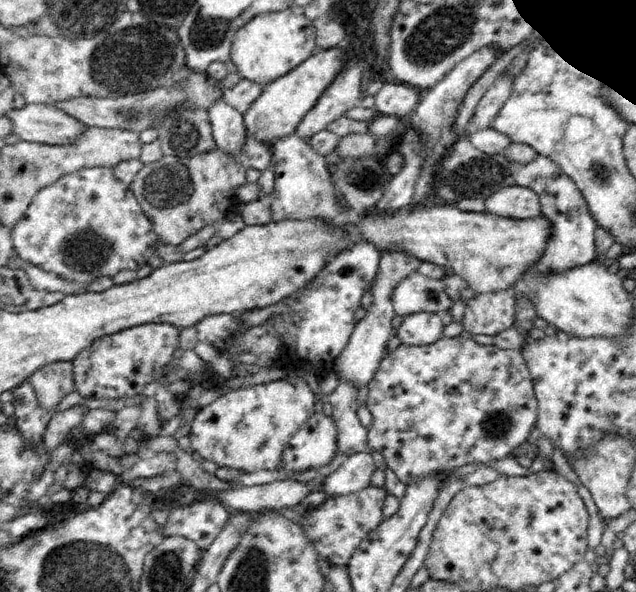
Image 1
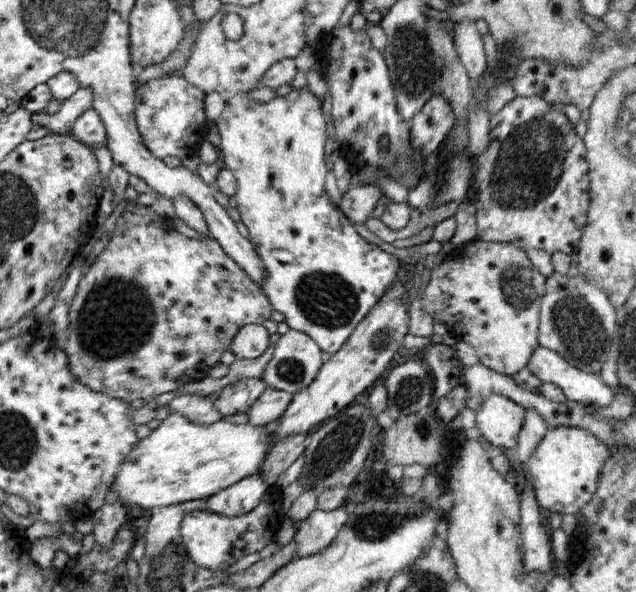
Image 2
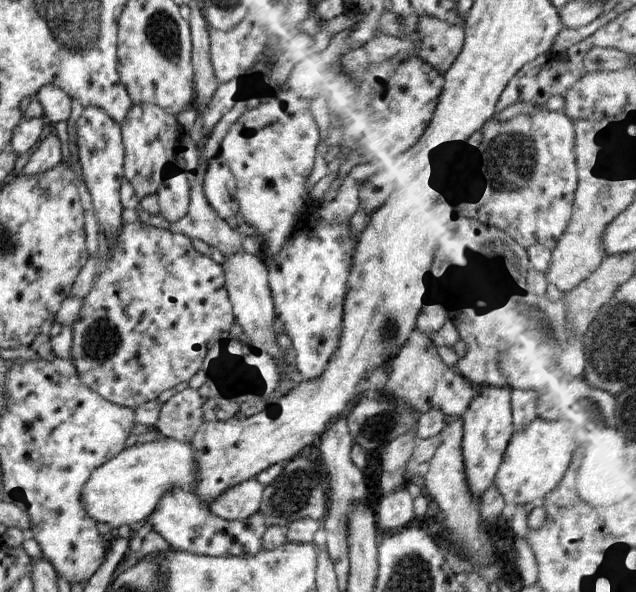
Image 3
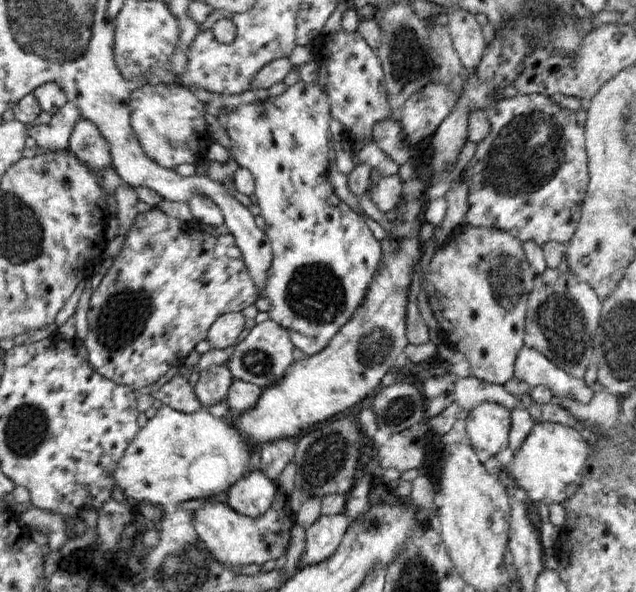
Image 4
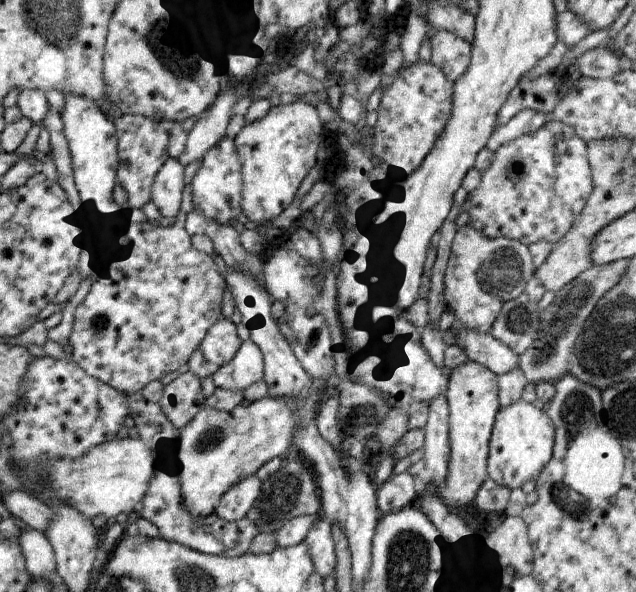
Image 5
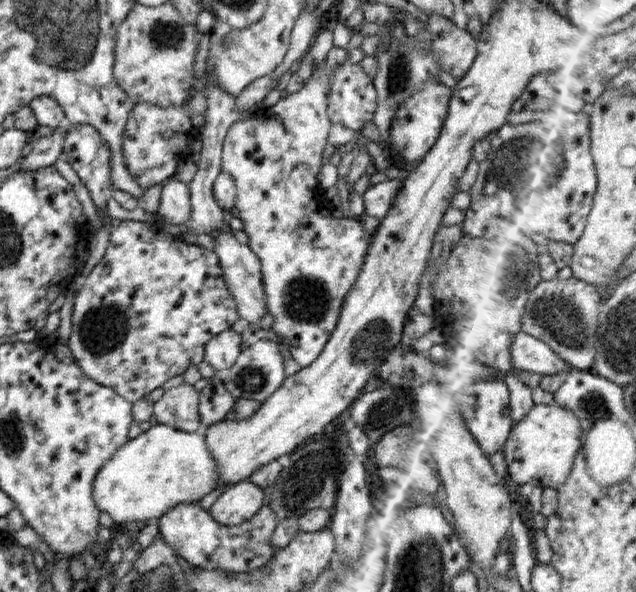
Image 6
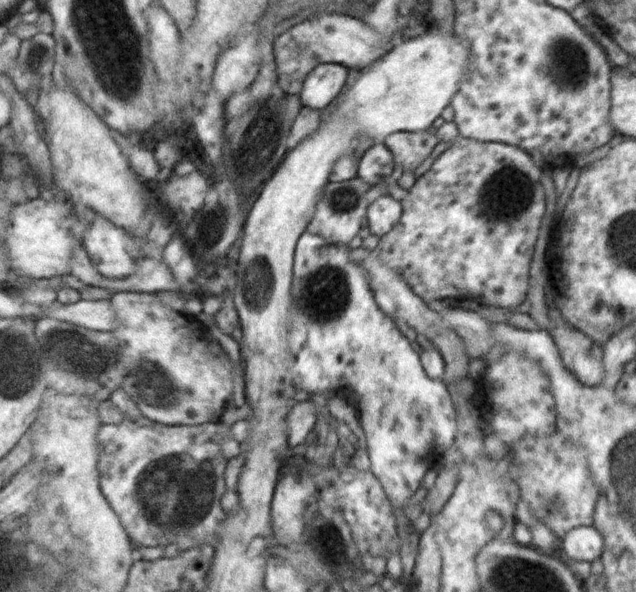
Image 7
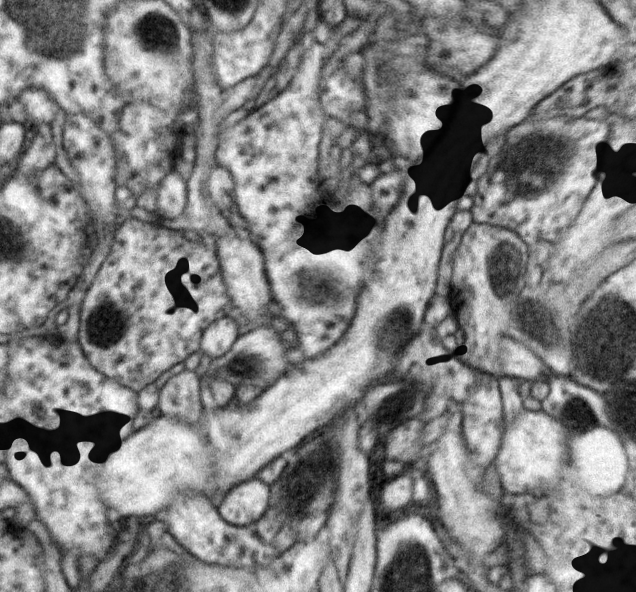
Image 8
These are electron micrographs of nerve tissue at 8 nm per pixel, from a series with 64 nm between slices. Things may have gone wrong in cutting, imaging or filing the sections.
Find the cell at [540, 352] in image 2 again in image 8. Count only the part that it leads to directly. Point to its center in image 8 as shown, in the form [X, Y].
[514, 361]

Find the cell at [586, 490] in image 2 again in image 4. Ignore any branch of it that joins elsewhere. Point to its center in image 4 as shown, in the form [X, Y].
[548, 466]

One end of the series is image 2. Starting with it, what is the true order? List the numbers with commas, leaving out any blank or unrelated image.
2, 4, 7, 6, 8, 3, 1, 5

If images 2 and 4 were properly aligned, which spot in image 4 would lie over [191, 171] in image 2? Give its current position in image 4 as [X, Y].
[209, 174]

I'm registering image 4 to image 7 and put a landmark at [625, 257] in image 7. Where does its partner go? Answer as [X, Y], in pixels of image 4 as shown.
[25, 219]

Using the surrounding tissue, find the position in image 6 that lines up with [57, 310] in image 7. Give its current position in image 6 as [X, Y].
[567, 370]

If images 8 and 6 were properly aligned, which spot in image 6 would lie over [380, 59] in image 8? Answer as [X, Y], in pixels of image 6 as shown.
[393, 65]

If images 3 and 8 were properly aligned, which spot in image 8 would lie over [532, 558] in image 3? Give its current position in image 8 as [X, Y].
[535, 549]

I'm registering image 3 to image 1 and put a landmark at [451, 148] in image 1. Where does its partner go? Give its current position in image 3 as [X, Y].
[321, 506]

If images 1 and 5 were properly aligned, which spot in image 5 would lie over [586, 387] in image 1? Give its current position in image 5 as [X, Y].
[61, 415]

